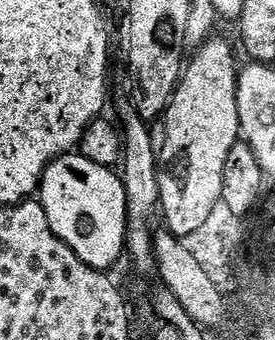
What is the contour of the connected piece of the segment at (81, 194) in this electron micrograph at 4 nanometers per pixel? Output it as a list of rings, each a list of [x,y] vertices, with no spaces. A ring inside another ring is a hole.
[[[71,152],[48,164],[38,189],[38,199],[55,236],[96,271],[109,271],[123,257],[127,245],[128,199],[123,179],[114,173],[112,168]]]

